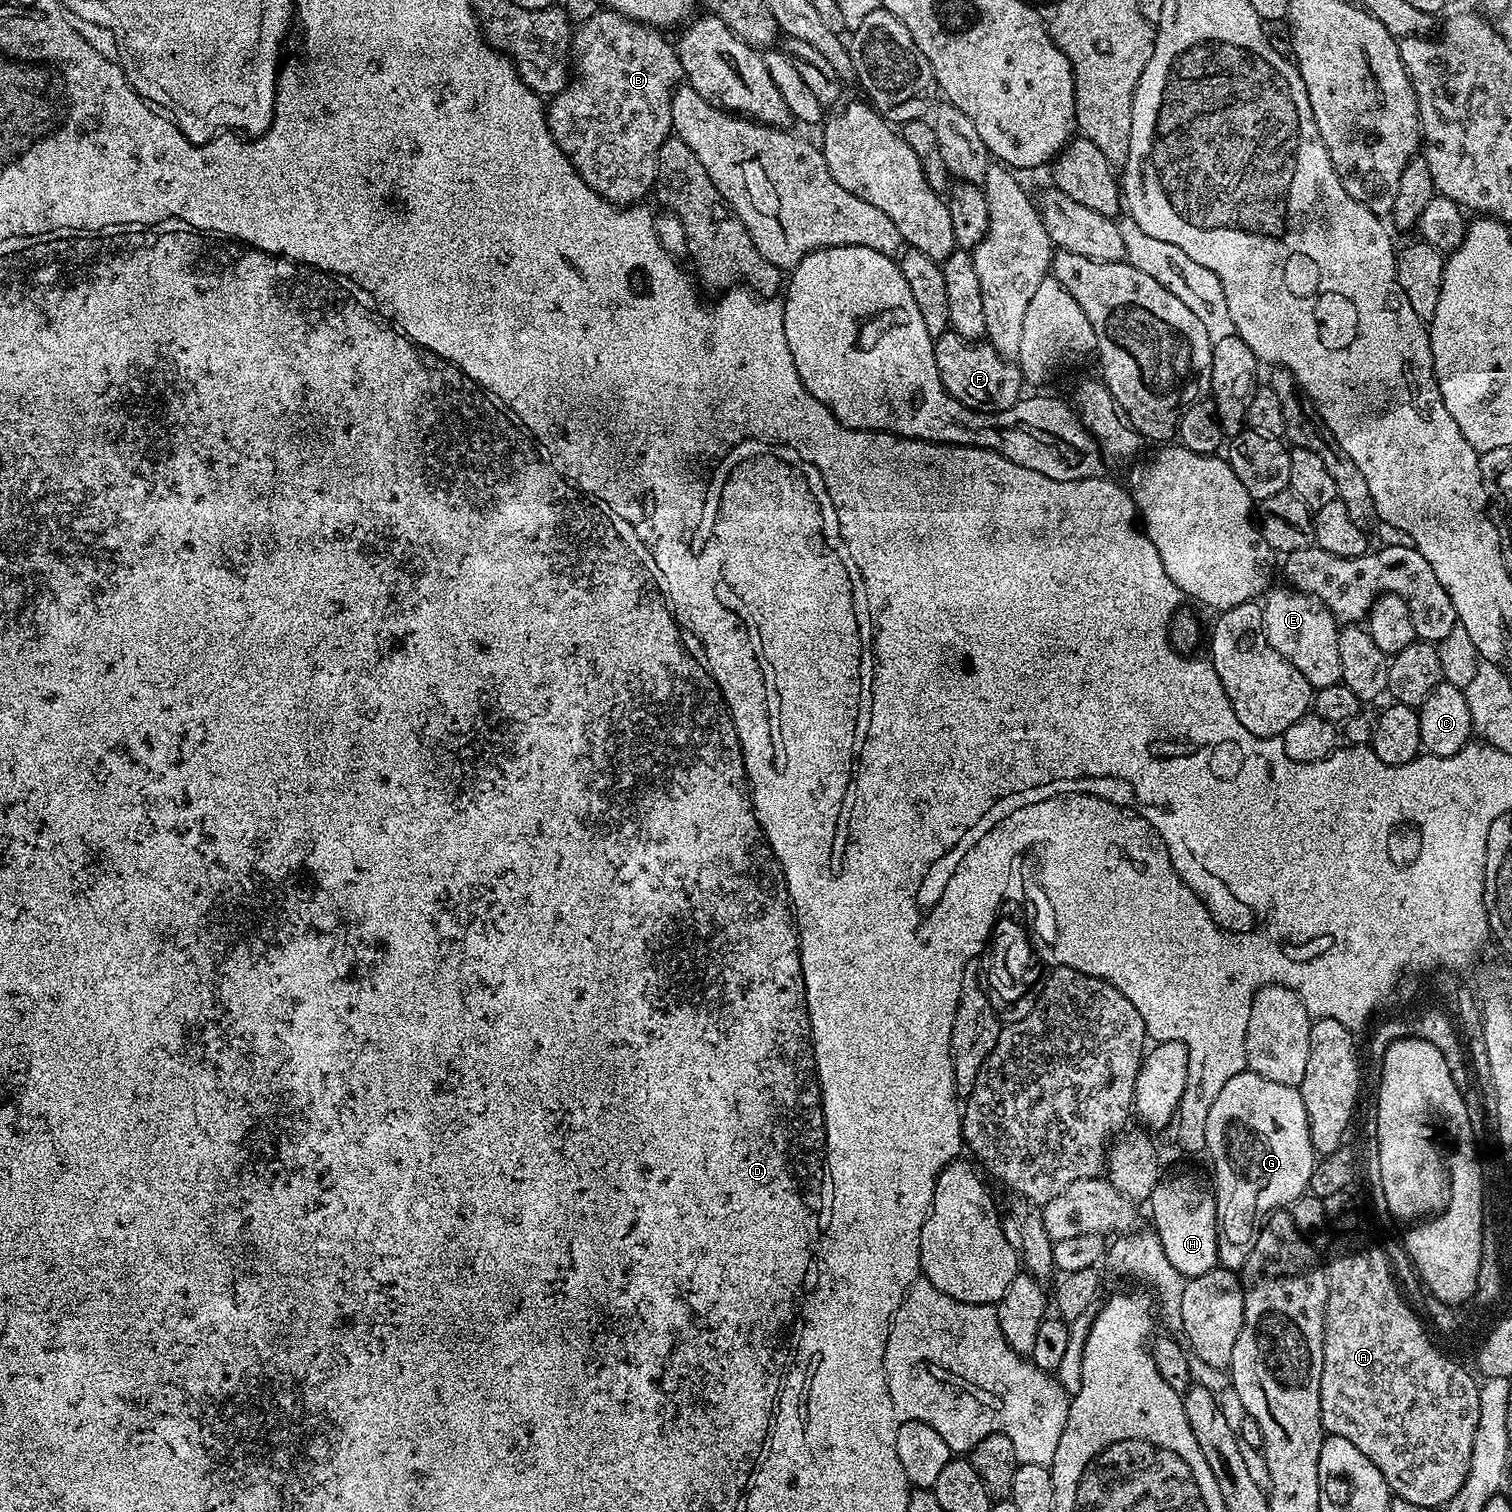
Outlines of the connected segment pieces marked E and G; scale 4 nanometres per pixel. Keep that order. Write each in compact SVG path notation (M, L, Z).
M1288 586L1283 587L1273 587L1262 600L1264 610L1263 633L1268 638L1268 644L1278 654L1282 654L1282 658L1286 658L1298 670L1302 670L1302 678L1306 678L1306 682L1310 682L1313 689L1319 690L1341 683L1342 662L1338 658L1340 628L1336 617L1324 605L1324 602L1316 599L1315 596L1309 596L1307 592L1297 592Z
M1251 1070L1234 1074L1234 1078L1222 1086L1218 1098L1214 1098L1214 1106L1210 1106L1210 1115L1206 1118L1206 1152L1212 1155L1212 1168L1216 1171L1216 1224L1220 1227L1218 1264L1239 1273L1246 1258L1250 1258L1250 1250L1254 1250L1266 1214L1287 1209L1309 1191L1312 1182L1318 1157L1310 1142L1310 1122L1299 1087L1270 1082L1270 1078L1262 1078L1262 1074Z

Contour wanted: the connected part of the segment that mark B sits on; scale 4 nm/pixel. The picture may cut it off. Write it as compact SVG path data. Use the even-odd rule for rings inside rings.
M599 10L592 17L587 18L572 33L572 51L570 53L570 64L574 69L574 75L569 79L568 85L563 92L551 97L546 104L546 119L548 129L554 138L556 145L566 153L569 162L576 168L576 172L603 200L609 200L617 206L636 206L641 203L644 195L653 191L656 182L656 163L658 162L658 150L662 150L662 142L673 135L672 119L670 118L670 102L672 94L678 85L684 80L682 62L676 53L675 43L670 39L663 40L661 33L648 27L647 24L640 24L636 20L626 18L622 14L611 10Z

